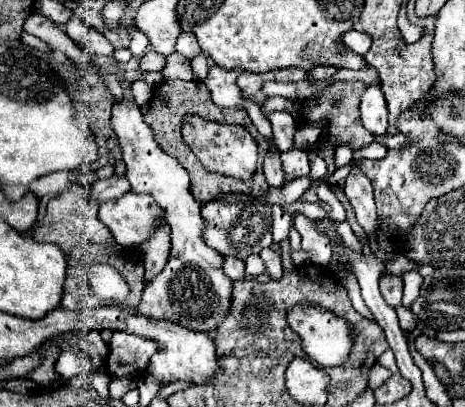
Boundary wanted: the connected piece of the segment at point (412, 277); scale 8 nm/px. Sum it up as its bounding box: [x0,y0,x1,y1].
[403,271,421,307]

